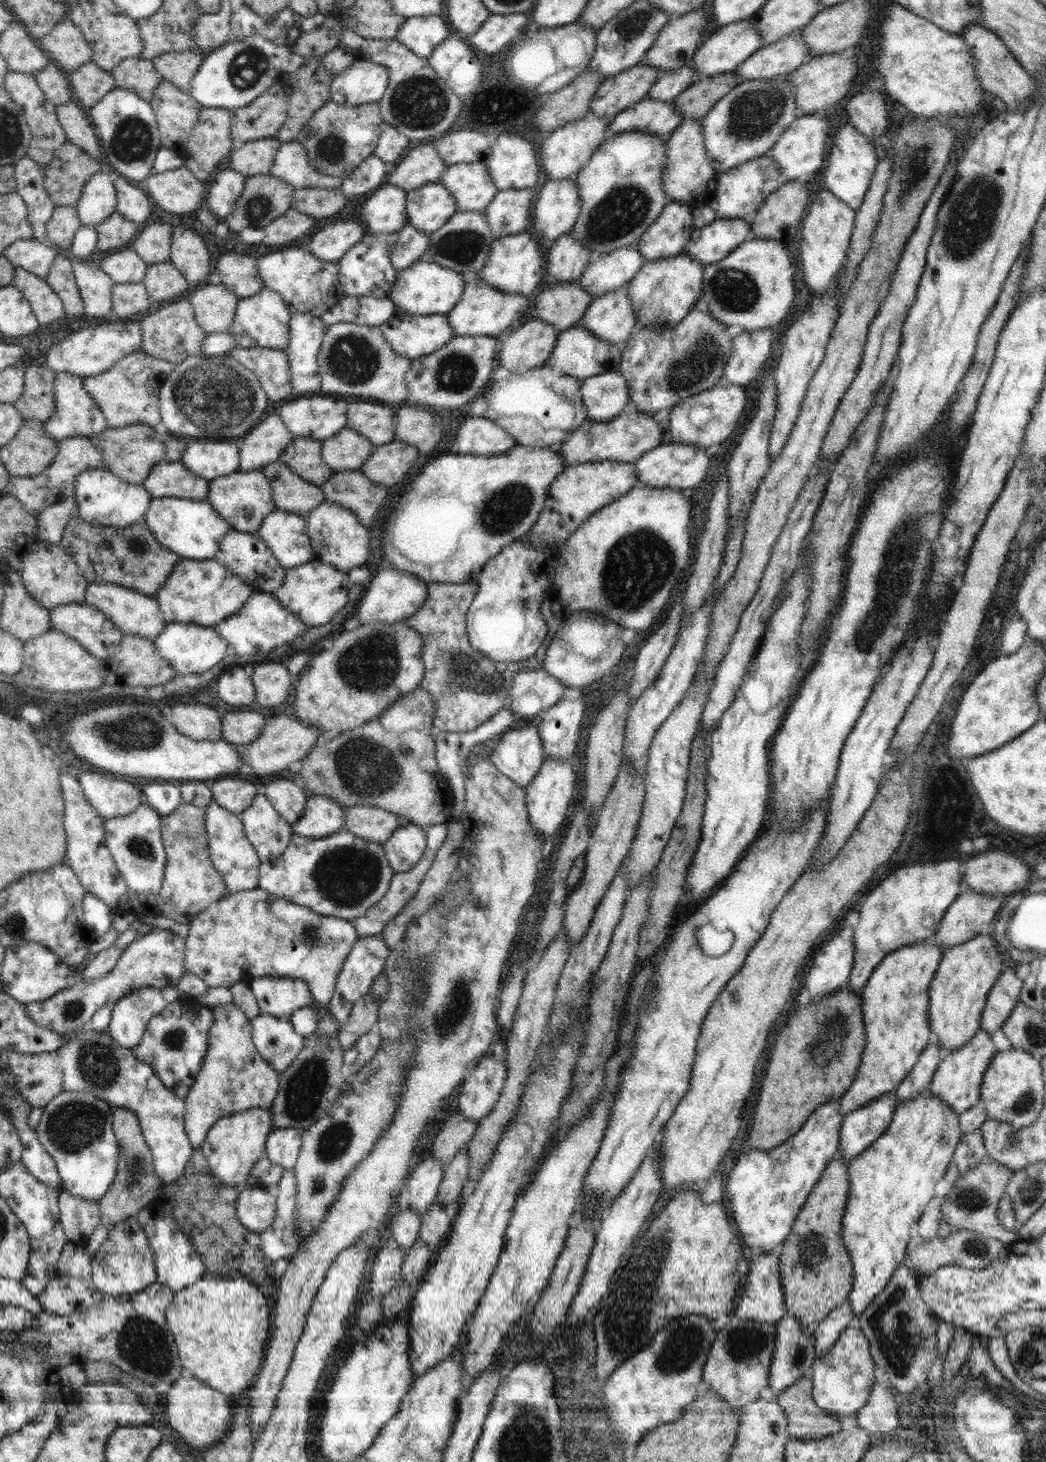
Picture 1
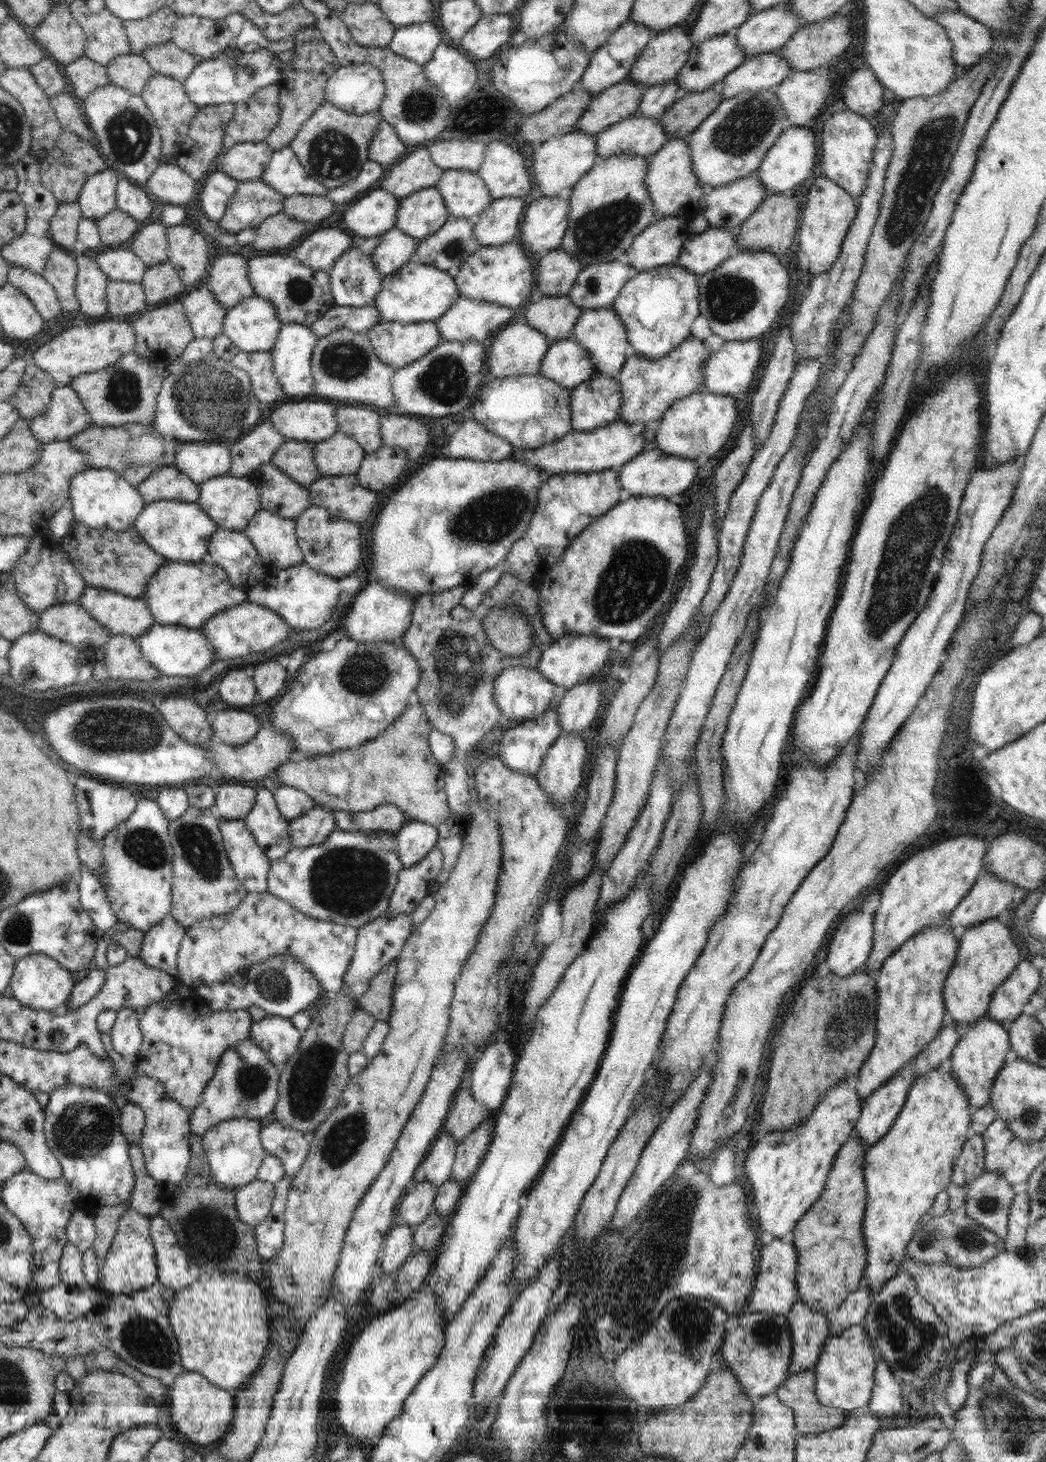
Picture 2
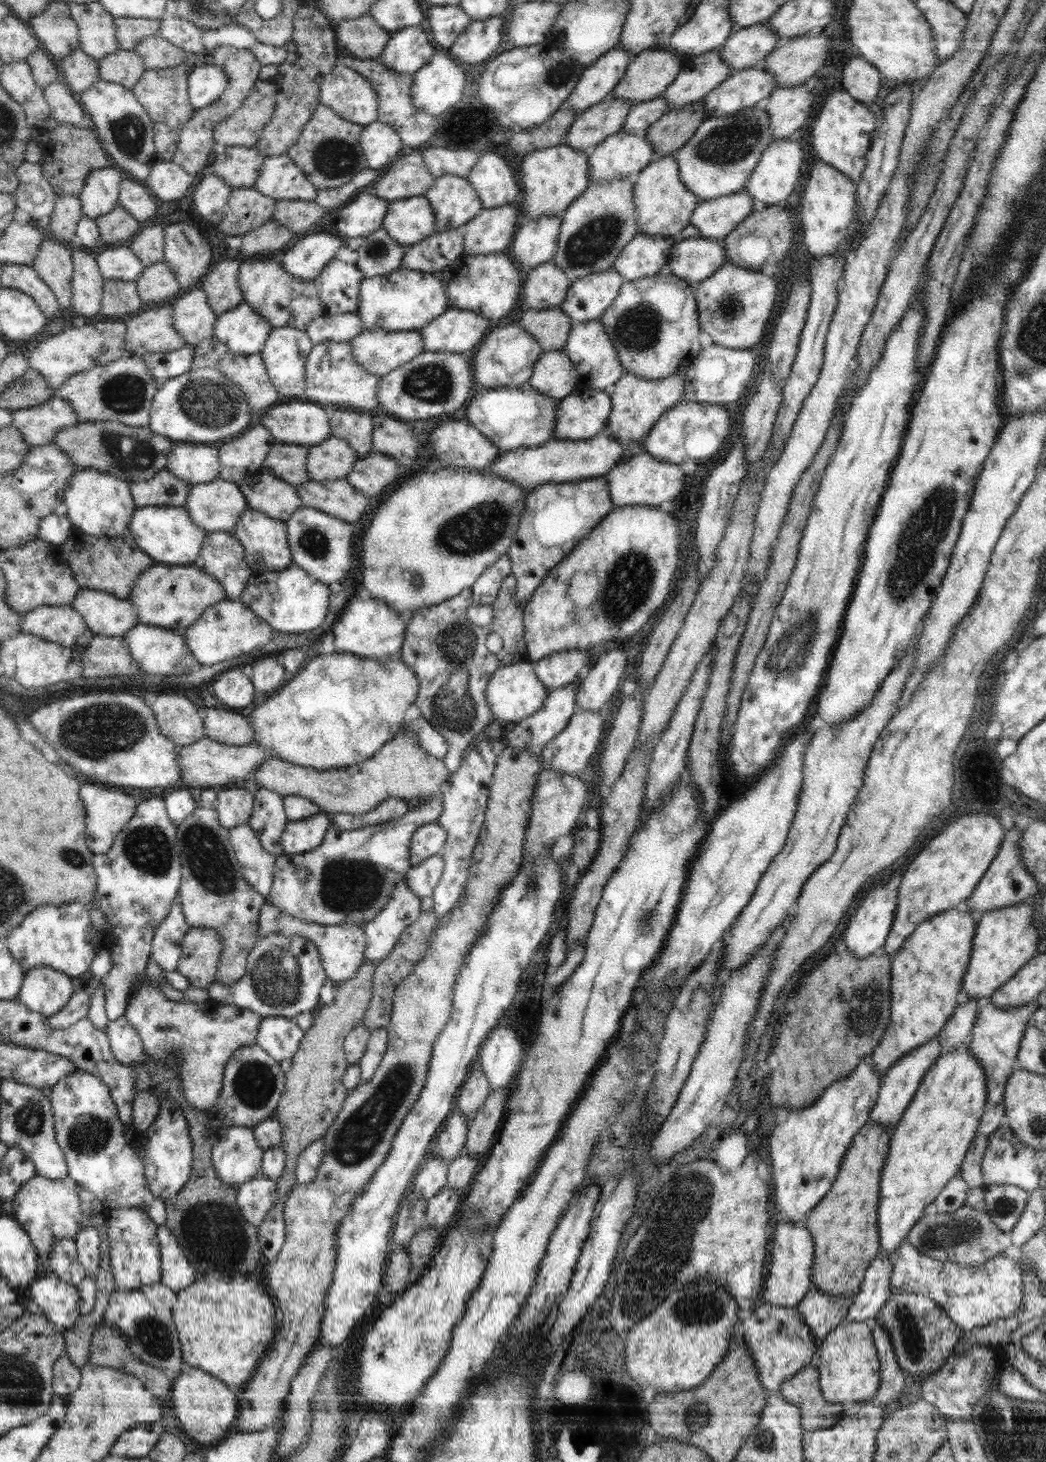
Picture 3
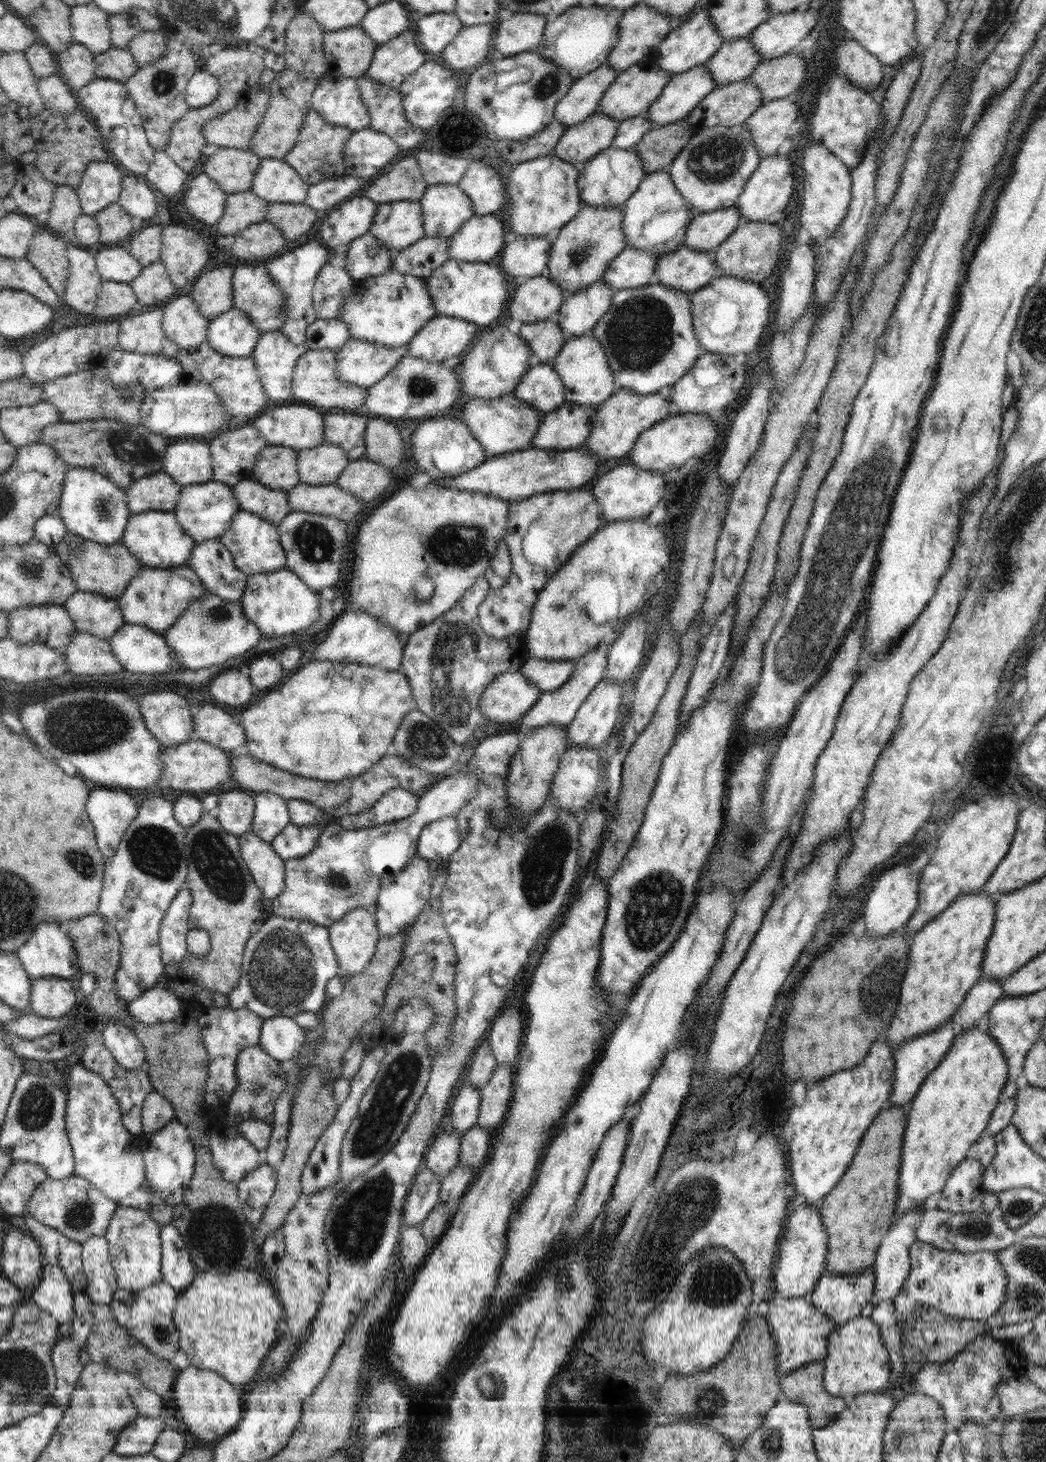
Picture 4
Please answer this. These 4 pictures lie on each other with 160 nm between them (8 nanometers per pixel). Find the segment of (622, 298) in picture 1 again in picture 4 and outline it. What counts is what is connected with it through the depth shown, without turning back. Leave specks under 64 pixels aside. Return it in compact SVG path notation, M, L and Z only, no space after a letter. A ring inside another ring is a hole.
M592 334L566 337L564 347L552 363L566 387L566 402L598 408L608 400L607 398L611 398L611 394L618 388L607 356Z

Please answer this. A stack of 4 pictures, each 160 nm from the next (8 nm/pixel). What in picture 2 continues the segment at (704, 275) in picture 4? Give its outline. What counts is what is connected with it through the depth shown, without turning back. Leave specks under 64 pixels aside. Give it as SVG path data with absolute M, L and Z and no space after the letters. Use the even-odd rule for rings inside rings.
M708 227L684 241L677 264L697 276L718 268L738 248L733 232Z

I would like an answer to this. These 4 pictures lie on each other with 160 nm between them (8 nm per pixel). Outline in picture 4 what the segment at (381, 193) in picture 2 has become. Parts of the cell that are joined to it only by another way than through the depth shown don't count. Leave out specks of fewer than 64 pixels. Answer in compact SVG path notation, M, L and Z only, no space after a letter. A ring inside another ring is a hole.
M359 193L323 215L321 236L332 251L341 244L350 244L370 230L377 205Z

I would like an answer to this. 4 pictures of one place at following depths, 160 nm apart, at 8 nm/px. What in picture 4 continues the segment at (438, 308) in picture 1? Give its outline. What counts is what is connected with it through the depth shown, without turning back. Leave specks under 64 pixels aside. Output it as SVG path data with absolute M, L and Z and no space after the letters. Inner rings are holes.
M391 269L385 274L357 282L352 297L344 299L340 314L339 319L348 325L351 339L386 348L400 348L407 346L423 326L436 316L436 310L426 280Z

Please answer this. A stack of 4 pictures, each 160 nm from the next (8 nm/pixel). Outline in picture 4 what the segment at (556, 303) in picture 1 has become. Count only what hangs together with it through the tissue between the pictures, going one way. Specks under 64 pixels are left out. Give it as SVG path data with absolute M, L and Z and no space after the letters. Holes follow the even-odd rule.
M555 319L522 323L520 338L529 345L535 362L553 362L564 347L566 335Z

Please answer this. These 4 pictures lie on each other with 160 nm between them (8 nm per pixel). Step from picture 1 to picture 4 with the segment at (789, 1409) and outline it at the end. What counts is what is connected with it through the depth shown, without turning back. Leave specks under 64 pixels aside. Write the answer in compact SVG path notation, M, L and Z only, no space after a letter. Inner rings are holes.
M812 1362L792 1370L781 1377L781 1389L789 1401L807 1408L812 1428L822 1428L846 1410L848 1400L826 1392L823 1385L825 1367L822 1362Z

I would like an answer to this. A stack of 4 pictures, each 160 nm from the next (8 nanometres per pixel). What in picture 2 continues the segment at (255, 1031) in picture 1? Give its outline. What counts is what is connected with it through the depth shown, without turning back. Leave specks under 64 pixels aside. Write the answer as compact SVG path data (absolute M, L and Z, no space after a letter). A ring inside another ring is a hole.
M267 1014L250 1026L249 1039L265 1051L272 1064L285 1067L298 1050L301 1035L288 1019Z

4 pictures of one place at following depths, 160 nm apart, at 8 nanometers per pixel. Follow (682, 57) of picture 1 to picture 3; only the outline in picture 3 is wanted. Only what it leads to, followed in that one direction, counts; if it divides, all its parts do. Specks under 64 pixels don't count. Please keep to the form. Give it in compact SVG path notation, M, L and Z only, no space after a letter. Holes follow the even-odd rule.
M668 45L658 49L645 50L637 55L630 53L626 73L616 85L612 94L616 98L628 101L630 104L662 97L670 83L680 73L681 66L682 58L671 51Z

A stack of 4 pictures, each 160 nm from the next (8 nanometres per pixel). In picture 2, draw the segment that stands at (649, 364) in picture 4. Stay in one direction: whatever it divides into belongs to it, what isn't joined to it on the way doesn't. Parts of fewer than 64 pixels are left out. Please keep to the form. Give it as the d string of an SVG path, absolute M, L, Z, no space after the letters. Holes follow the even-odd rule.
M658 266L650 271L635 272L630 281L622 288L618 297L614 300L612 308L620 315L624 328L626 328L626 340L630 351L649 359L662 358L670 350L678 348L682 342L686 342L688 336L692 336L691 324L700 315L699 312L699 286L697 275L682 268L682 266ZM636 296L656 296L660 300L660 320L654 322L652 328L646 328L636 316Z

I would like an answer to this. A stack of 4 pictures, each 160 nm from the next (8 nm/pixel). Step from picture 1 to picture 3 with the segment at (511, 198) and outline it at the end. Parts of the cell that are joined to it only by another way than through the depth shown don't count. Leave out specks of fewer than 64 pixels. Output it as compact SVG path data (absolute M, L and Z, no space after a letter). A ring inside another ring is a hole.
M504 205L489 209L482 209L472 220L457 229L464 237L464 255L483 255L502 253L507 251L516 233L519 209L512 205Z

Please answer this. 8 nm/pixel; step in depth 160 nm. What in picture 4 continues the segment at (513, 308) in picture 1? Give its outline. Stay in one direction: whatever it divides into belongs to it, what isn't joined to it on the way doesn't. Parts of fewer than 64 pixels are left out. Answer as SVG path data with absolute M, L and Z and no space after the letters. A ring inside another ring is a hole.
M436 315L410 340L407 354L428 362L446 362L472 346L480 328L467 320Z

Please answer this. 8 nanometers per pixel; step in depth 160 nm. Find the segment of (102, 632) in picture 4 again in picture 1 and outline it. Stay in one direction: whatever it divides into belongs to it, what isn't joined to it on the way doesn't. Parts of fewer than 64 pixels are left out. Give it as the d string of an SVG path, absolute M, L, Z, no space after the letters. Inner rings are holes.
M96 580L89 582L85 590L85 603L101 610L123 635L133 634L154 641L165 627L166 620L157 600L130 587Z

